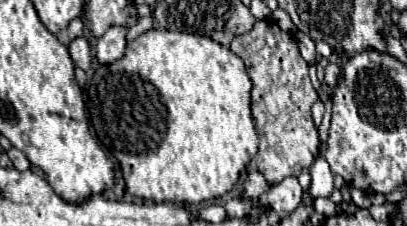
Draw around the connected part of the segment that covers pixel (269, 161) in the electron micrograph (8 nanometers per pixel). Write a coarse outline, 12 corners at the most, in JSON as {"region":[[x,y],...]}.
{"region":[[257,20],[231,50],[253,82],[259,152],[269,184],[319,154],[297,40]]}

